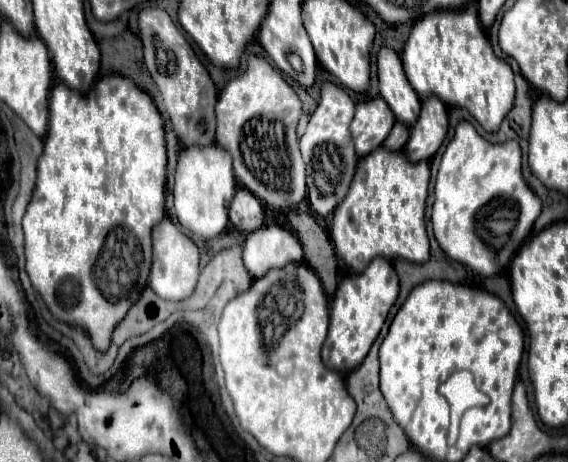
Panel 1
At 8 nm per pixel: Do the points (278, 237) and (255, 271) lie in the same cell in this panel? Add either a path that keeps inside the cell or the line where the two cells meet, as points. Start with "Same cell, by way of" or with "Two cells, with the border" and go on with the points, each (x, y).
Same cell, by way of (264, 254)

